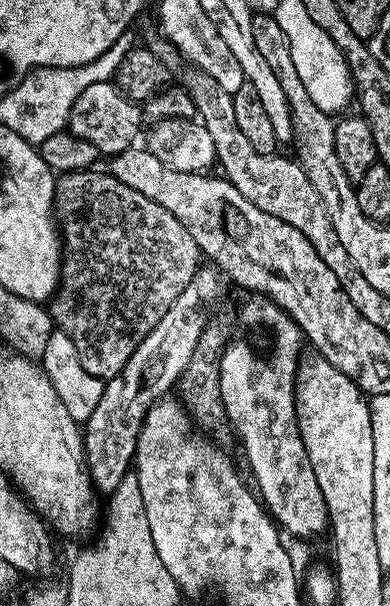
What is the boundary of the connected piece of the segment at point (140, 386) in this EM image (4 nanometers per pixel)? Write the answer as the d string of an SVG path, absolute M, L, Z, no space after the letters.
M210 264L201 265L197 268L194 277L190 280L189 285L186 286L184 290L182 290L181 294L178 294L178 298L171 303L170 309L166 310L163 314L162 319L156 326L154 326L153 330L150 330L150 334L146 336L138 344L138 348L134 350L134 354L130 356L127 360L126 366L123 367L123 370L120 372L119 376L113 376L112 379L107 381L104 385L102 396L100 396L100 401L98 401L92 415L90 418L84 423L84 458L85 463L88 465L88 473L92 479L93 487L103 495L109 496L112 494L114 490L118 488L120 482L122 482L122 478L126 475L129 475L133 460L135 459L136 448L137 448L137 435L141 430L141 426L144 424L145 414L148 413L149 409L154 405L158 400L163 399L169 392L167 392L171 387L172 389L179 383L180 376L185 372L186 366L189 365L190 357L194 354L194 349L198 344L198 339L201 338L204 333L205 327L208 323L211 323L212 316L210 314L213 312L214 308L219 304L220 300L224 296L224 278L223 275L219 272L219 269Z

